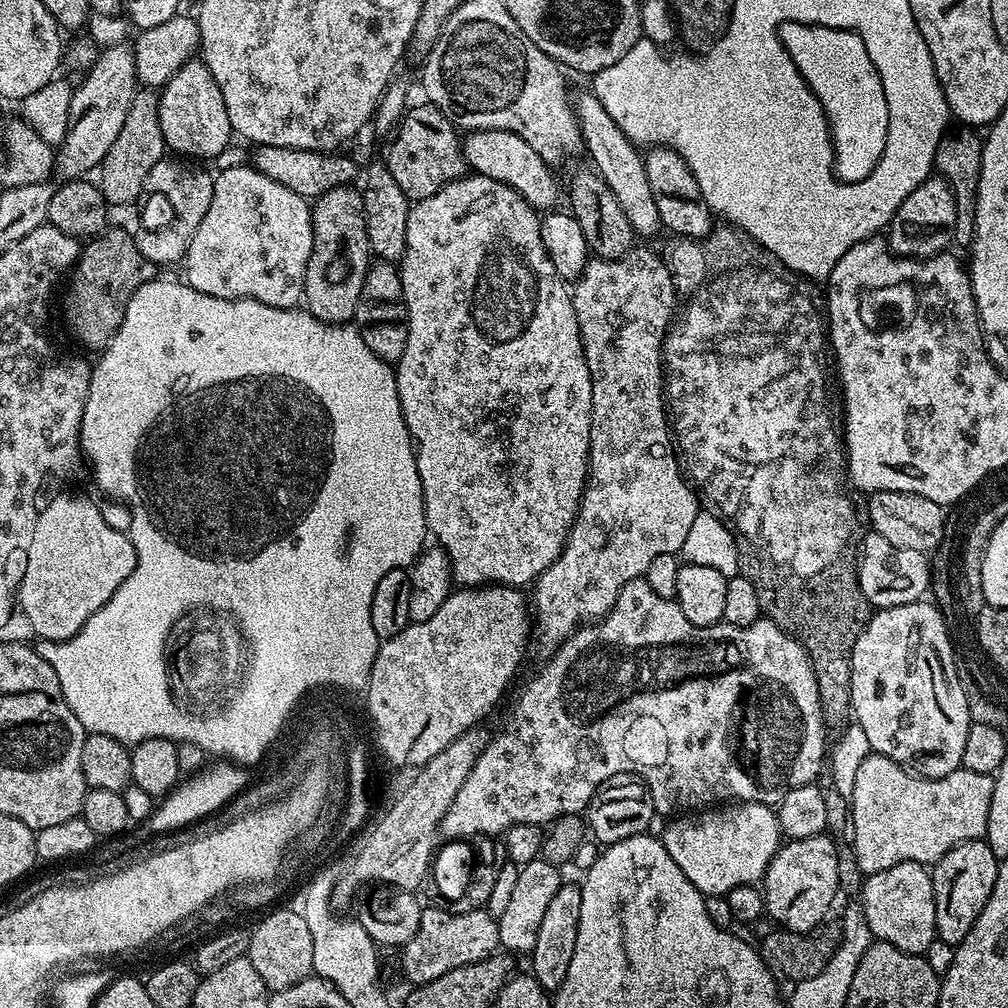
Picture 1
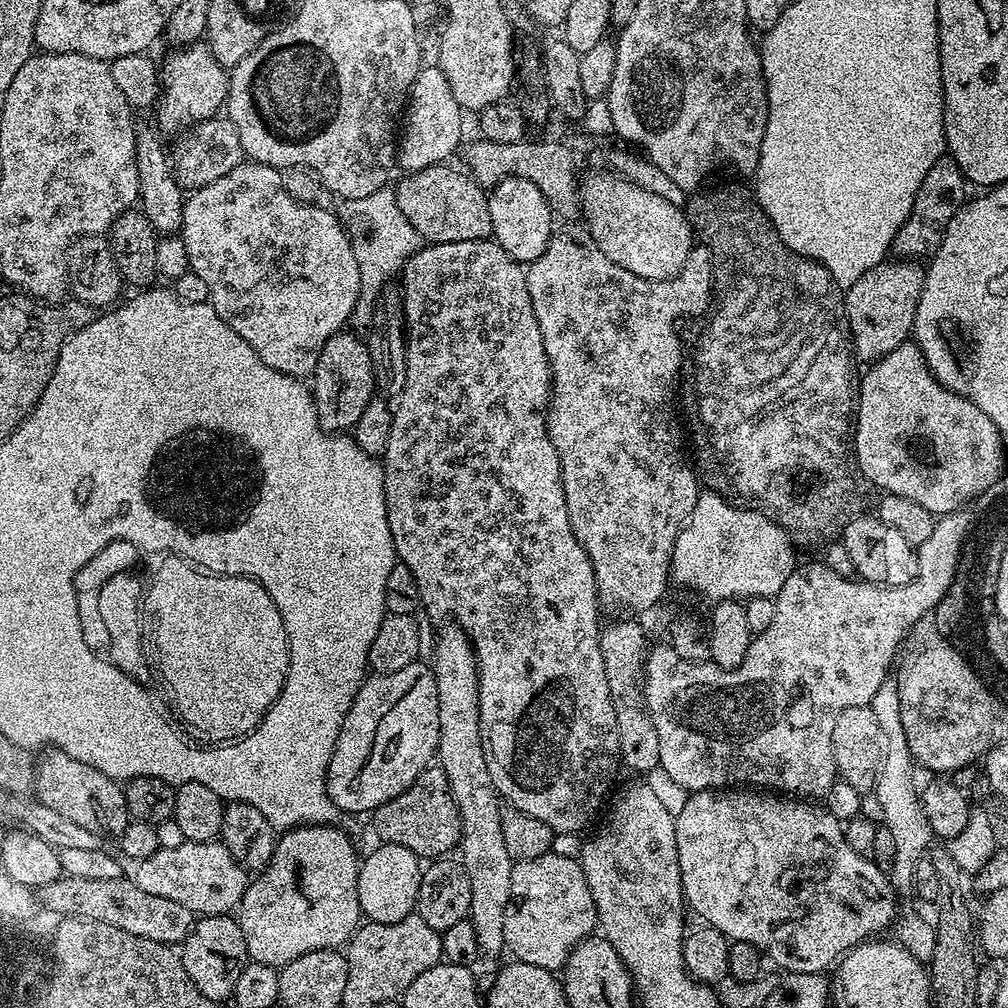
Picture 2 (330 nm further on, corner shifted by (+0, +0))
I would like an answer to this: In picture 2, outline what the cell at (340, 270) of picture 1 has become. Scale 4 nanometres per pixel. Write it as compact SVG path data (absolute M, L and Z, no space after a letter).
M341 330L322 346L318 362L310 377L312 401L318 414L318 422L329 434L344 434L355 429L362 410L374 399L376 379L367 343L355 331Z

